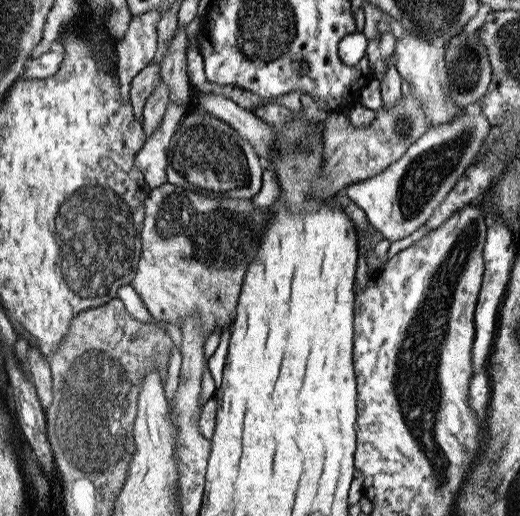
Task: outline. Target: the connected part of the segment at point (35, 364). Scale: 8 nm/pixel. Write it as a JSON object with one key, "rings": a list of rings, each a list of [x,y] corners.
{"rings":[[[29,345],[27,359],[27,366],[32,373],[30,381],[35,386],[37,397],[46,412],[53,399],[52,375],[48,358],[42,355],[38,347]]]}

